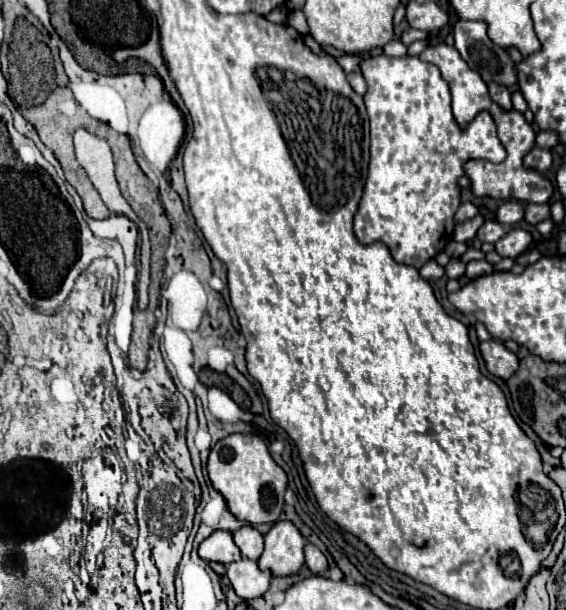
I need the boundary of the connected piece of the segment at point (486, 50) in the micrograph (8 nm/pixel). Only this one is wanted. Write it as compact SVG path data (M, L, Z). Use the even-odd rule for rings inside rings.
M457 21L453 25L455 49L463 61L481 75L485 83L495 81L511 87L517 83L515 63L509 59L503 47L491 43L487 37L487 25L479 21Z

